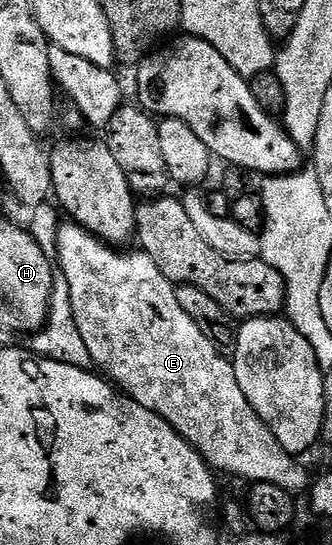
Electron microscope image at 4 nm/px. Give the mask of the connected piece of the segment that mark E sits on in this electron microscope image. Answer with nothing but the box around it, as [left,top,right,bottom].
[57,222,309,494]

